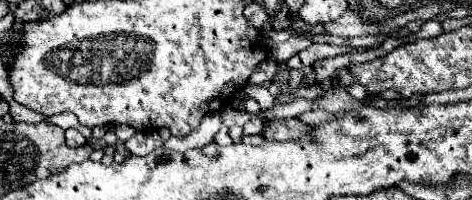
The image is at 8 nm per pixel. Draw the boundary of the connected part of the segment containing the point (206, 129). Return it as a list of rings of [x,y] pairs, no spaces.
[[[218,112],[203,118],[197,129],[186,137],[171,136],[163,144],[164,149],[185,152],[188,149],[200,148],[214,141],[214,137],[222,126],[222,119]]]

